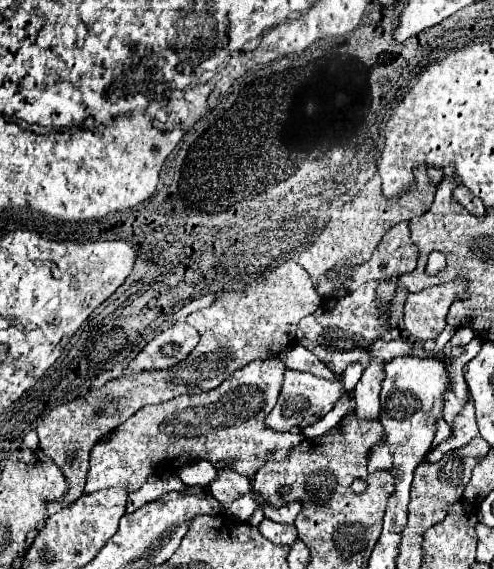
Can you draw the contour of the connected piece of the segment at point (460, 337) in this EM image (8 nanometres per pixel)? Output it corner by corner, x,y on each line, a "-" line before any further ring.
460,327
460,329
456,329
456,333
454,333
454,337
452,337
450,343
454,347
456,345
468,345
474,337
476,337
476,331
472,327

